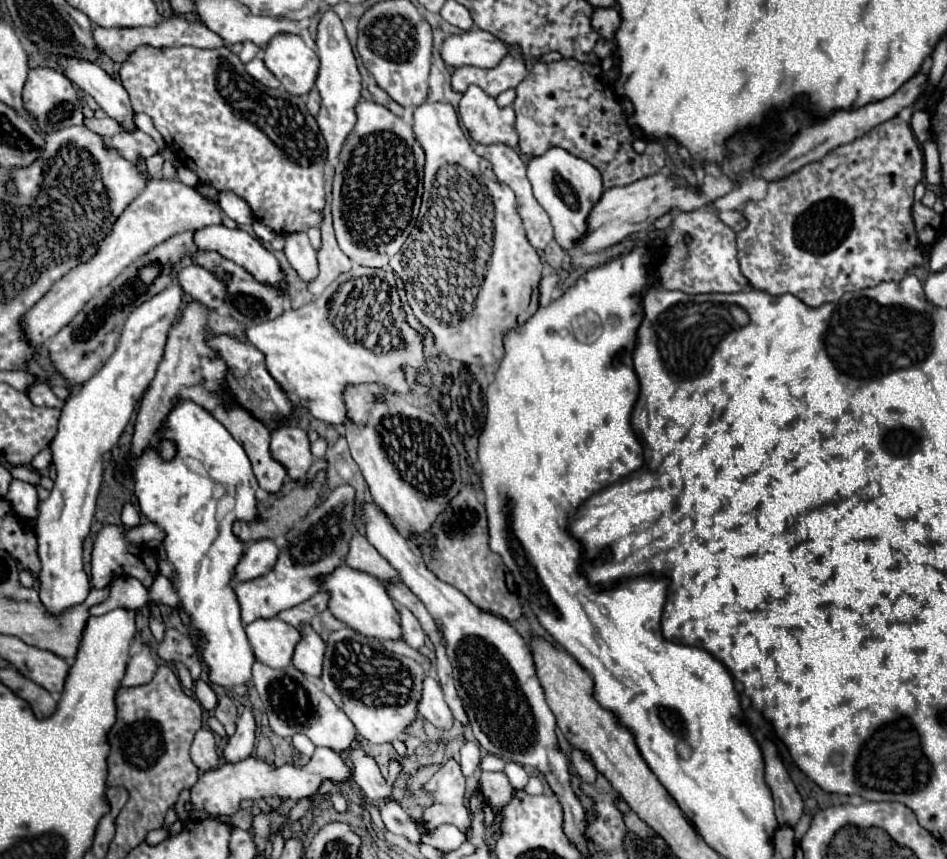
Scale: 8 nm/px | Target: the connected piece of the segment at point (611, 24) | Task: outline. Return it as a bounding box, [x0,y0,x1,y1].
[592,7,620,41]

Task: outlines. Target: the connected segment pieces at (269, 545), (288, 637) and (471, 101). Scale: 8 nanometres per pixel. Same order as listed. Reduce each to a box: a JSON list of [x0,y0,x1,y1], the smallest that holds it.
[[236,541,278,581],[246,617,302,669],[458,85,518,147]]

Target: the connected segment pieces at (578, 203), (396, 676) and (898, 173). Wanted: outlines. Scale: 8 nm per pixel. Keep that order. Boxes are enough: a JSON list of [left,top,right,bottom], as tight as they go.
[[528,149,604,251],[320,627,424,743],[714,105,924,307]]

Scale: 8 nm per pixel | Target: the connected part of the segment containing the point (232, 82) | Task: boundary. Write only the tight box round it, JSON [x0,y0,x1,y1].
[120,47,326,235]

